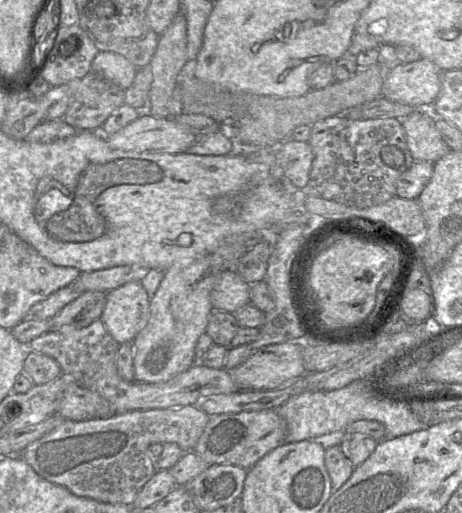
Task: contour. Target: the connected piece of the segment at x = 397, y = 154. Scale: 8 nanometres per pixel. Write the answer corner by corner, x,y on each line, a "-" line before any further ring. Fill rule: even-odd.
328,117
311,126
308,143
314,153
308,195
320,195
348,207
368,208
395,197
398,178
414,162
401,120
396,118
348,120

